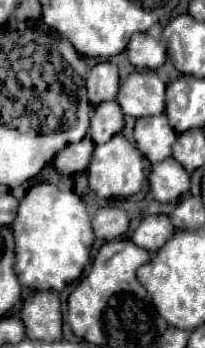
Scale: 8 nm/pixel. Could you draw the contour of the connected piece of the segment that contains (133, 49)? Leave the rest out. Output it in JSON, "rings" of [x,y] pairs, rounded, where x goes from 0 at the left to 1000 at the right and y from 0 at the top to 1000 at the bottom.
{"rings":[[[649,98],[620,132],[629,178],[668,195],[776,195],[805,184],[805,126],[727,98]]]}

